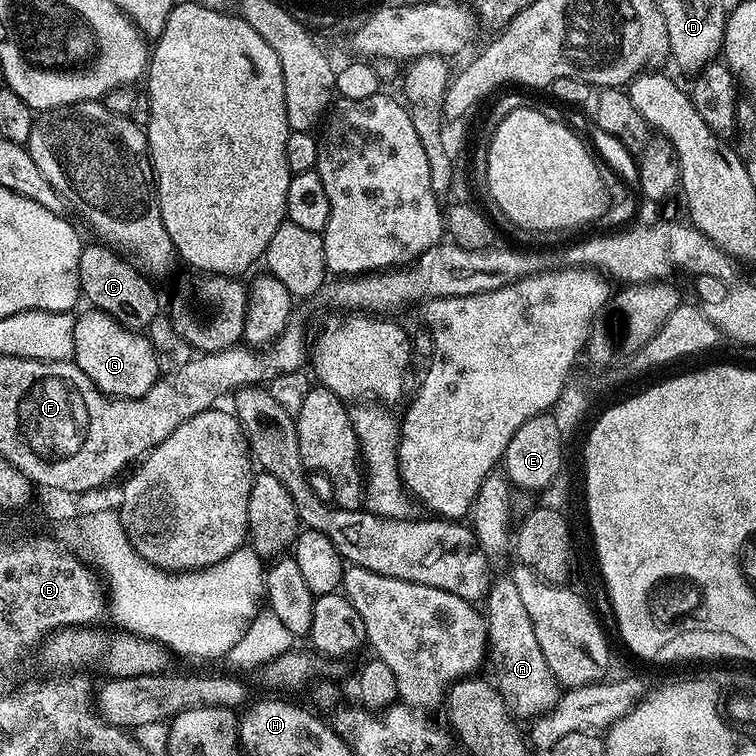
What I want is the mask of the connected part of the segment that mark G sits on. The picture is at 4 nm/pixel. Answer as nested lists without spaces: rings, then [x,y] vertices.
[[[87,310],[80,312],[74,326],[74,350],[72,360],[94,382],[94,386],[104,395],[118,400],[133,400],[150,386],[154,386],[162,372],[162,364],[158,359],[147,335],[134,332],[117,322],[113,316],[105,312]]]

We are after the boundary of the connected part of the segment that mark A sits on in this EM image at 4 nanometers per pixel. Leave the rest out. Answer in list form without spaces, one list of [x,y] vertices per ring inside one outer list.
[[[511,575],[500,576],[497,580],[495,577],[489,583],[488,595],[482,601],[482,612],[486,617],[486,638],[491,653],[494,652],[494,683],[505,704],[517,717],[543,716],[560,700],[562,685],[554,678],[550,666],[546,666],[542,646],[538,646],[534,626],[530,626],[530,614],[526,614],[526,606],[522,606],[522,594],[518,594],[518,586]]]

